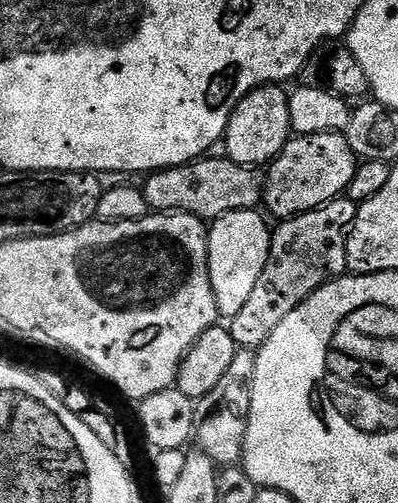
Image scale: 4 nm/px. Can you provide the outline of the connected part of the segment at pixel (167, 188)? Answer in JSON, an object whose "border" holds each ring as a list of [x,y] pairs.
{"border":[[[207,155],[189,165],[177,165],[175,169],[160,169],[149,174],[141,190],[151,210],[159,213],[190,213],[210,223],[215,217],[232,211],[258,209],[264,201],[264,181],[259,170],[222,155],[214,156]]]}

